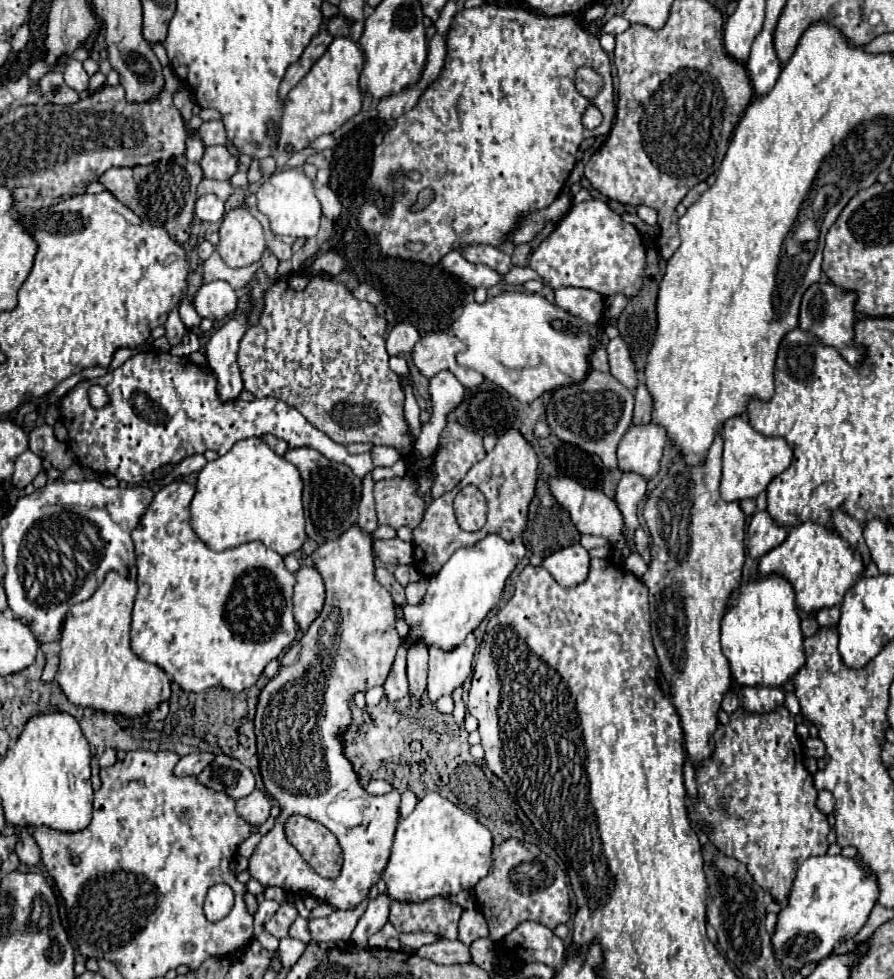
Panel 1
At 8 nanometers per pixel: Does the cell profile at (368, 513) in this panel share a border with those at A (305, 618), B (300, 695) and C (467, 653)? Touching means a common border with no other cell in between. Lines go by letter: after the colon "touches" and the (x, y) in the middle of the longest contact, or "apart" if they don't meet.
A: apart
B: touches (362, 529)
C: apart

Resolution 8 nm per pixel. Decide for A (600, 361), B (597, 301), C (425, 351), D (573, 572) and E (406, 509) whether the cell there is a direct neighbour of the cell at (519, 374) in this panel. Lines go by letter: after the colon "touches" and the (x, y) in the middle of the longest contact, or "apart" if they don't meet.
A: touches (588, 358)
B: touches (572, 314)
C: touches (462, 351)
D: apart
E: apart

